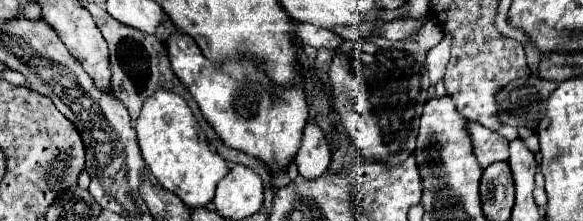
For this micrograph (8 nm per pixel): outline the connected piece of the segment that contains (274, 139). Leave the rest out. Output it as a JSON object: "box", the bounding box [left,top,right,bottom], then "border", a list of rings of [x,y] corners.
{"box":[167,33,309,173],"border":[[[173,33],[169,37],[167,51],[173,73],[177,73],[181,83],[189,89],[203,117],[215,129],[225,147],[263,161],[273,173],[281,173],[289,167],[299,151],[303,129],[309,119],[303,79],[297,79],[295,87],[279,95],[269,77],[265,77],[265,73],[261,73],[261,69],[251,61],[241,59],[221,65],[211,63],[203,57],[191,37],[185,37],[183,33]]]}

